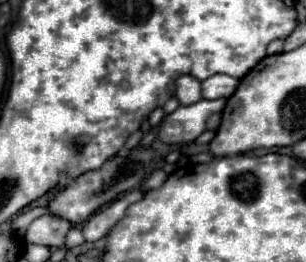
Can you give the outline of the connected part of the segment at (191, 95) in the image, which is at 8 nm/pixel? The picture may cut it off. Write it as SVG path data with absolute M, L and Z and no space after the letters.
M181 75L175 81L175 95L181 105L193 105L201 99L201 81L191 75Z

